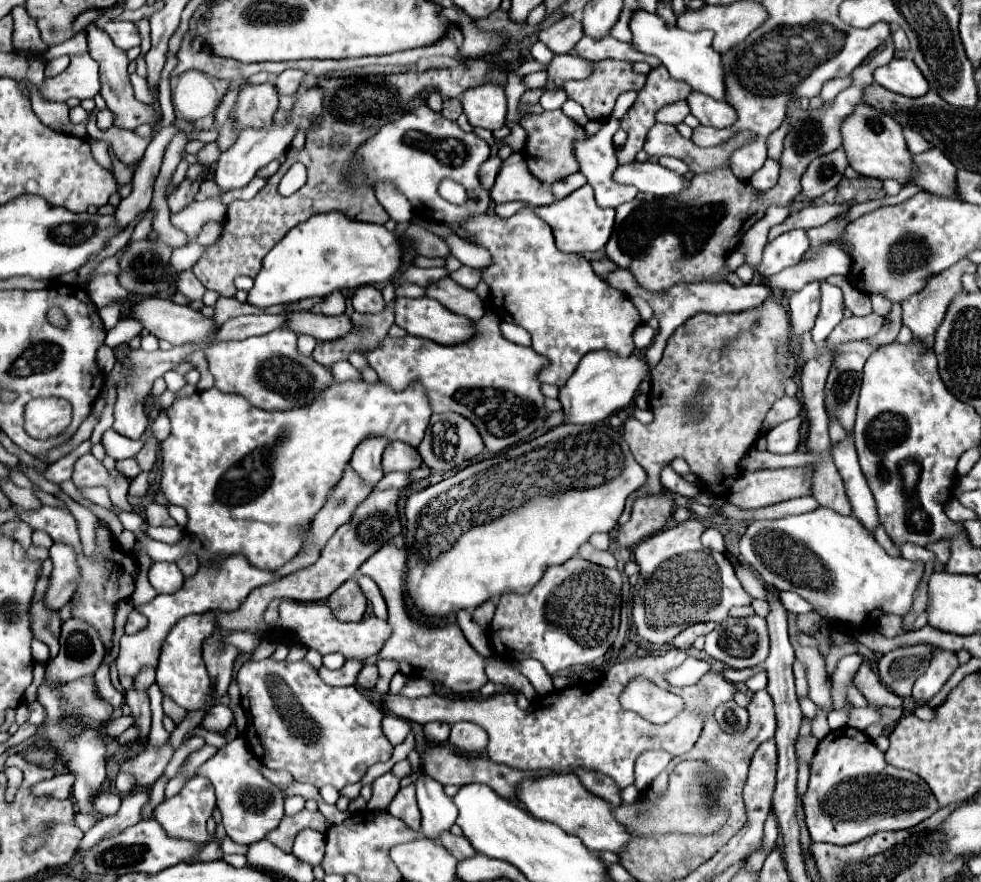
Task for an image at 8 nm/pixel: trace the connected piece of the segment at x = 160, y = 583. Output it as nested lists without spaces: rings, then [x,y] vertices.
[[[152,563],[148,571],[148,581],[158,593],[174,593],[182,587],[184,575],[174,563]]]

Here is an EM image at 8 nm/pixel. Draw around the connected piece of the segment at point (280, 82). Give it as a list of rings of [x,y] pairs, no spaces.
[[[286,69],[276,77],[274,85],[278,85],[280,95],[292,95],[298,91],[298,85],[304,81],[304,77],[306,77],[306,71],[302,69]]]

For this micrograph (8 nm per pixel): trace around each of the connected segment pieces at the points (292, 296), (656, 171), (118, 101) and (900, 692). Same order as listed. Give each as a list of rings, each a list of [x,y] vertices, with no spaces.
[[[340,211],[318,213],[296,225],[264,257],[262,269],[248,293],[248,303],[270,307],[306,297],[326,297],[338,289],[388,283],[400,267],[400,241],[384,225],[352,221]]]
[[[626,163],[618,165],[614,171],[614,181],[620,185],[632,185],[640,193],[650,193],[656,197],[666,197],[686,189],[688,179],[658,165],[658,163]]]
[[[88,25],[86,31],[88,31],[90,57],[92,57],[94,61],[98,61],[98,65],[100,65],[100,81],[102,81],[102,91],[100,91],[100,95],[104,97],[108,109],[114,113],[114,127],[134,131],[134,129],[136,129],[138,125],[142,125],[142,123],[154,125],[154,121],[160,121],[162,113],[158,113],[152,105],[140,103],[140,101],[134,97],[134,91],[132,91],[132,85],[130,85],[130,75],[128,75],[128,59],[126,59],[126,53],[120,51],[120,49],[114,49],[112,41],[106,39],[106,33],[104,33],[100,27]]]
[[[930,645],[894,649],[880,657],[878,673],[882,683],[898,697],[910,697],[914,681],[926,671],[932,659]]]

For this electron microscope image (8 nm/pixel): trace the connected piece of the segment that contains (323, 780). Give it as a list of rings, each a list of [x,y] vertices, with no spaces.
[[[246,661],[238,671],[240,701],[248,719],[244,739],[250,745],[254,757],[268,769],[284,769],[296,781],[310,783],[314,787],[332,785],[342,789],[348,783],[358,783],[366,769],[374,763],[384,763],[392,757],[392,745],[380,729],[384,713],[368,701],[356,687],[330,687],[318,677],[316,669],[310,669],[304,661]]]

